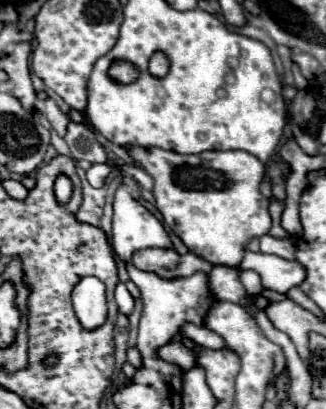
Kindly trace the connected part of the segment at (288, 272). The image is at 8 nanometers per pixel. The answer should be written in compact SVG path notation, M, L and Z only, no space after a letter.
M245 250L239 270L255 270L267 290L285 294L305 280L305 268L297 260L283 260L279 256Z

